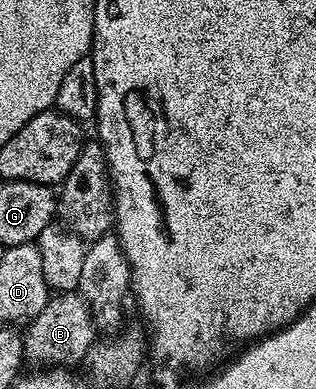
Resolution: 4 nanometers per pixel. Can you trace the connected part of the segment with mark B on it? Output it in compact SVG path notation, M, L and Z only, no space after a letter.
M63 291L52 296L39 314L32 317L23 337L23 351L28 362L47 361L51 367L71 367L74 361L92 352L97 340L95 322L87 302L75 291Z

